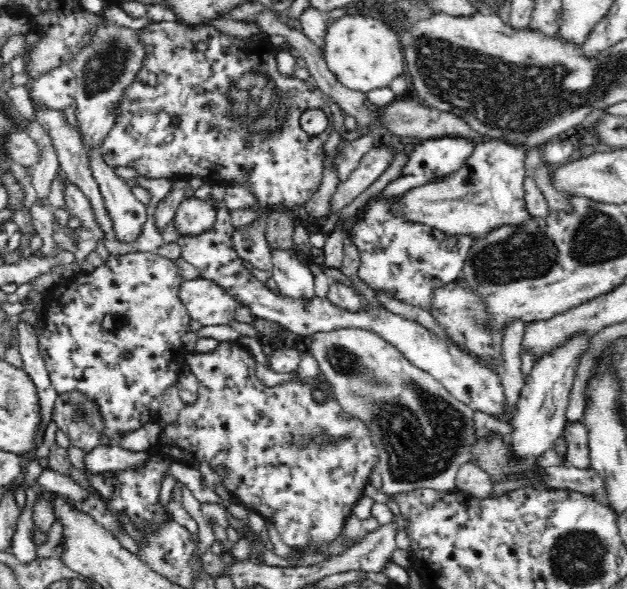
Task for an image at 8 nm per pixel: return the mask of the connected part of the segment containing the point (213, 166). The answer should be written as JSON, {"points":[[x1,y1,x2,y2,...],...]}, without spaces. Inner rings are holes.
{"points":[[170,17,160,23,150,22,146,27,138,30,140,30,140,40,144,40,150,55,148,55,144,67,140,69,136,81,126,89,126,95,124,95,124,99,122,99,118,111,116,111,118,112,116,123,114,123,114,127,106,135,101,145,101,151,106,164,110,165,113,169,131,167,138,175,142,175,147,179,168,179,172,181,184,176,200,176,202,179,212,182,212,184,242,183,244,185,251,185,254,192,256,192,256,196,259,197,263,209,268,211,278,208,293,210,296,206,306,205,321,185,324,159,326,159,324,144,328,138,328,129,313,137,301,128,299,118,301,113,307,109,321,109,324,111,326,95,323,91,320,91,320,88,310,81,296,79,294,76,287,77,278,72,274,54,275,48,273,48,273,45,268,40,259,36,238,38,222,33,210,24,196,24,192,26,192,24,178,22],[244,131,252,138,252,147,250,148,245,147,245,143,242,141,245,139]]}

